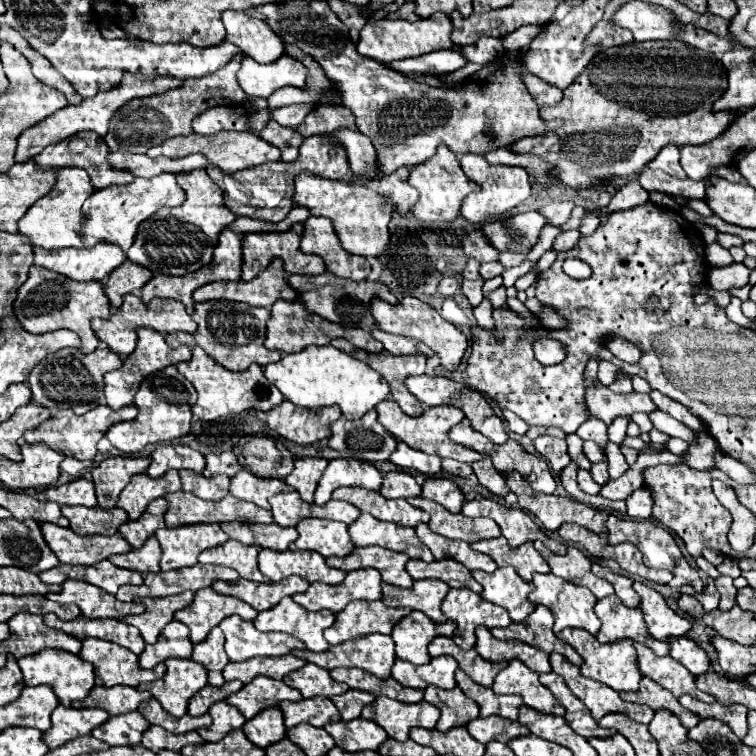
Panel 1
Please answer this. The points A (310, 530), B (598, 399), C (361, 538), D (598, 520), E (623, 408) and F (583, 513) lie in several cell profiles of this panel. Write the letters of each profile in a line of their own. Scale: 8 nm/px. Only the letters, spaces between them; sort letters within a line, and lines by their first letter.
A
B E
C
D F

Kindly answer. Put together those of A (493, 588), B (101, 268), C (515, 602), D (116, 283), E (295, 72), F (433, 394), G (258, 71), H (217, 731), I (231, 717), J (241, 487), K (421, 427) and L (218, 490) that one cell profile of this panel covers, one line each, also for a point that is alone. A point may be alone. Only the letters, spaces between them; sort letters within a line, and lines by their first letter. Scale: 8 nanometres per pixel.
A C
B
D
E G
F
H I
J
K
L

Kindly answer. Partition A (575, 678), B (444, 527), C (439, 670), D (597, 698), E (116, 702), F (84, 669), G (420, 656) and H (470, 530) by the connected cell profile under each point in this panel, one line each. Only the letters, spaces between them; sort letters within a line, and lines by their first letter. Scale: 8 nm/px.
A D
B H
C
E
F
G

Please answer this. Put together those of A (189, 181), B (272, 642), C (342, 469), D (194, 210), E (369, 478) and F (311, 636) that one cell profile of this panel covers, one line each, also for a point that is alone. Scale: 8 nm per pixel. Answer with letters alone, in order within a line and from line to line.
A D
B
C E
F

